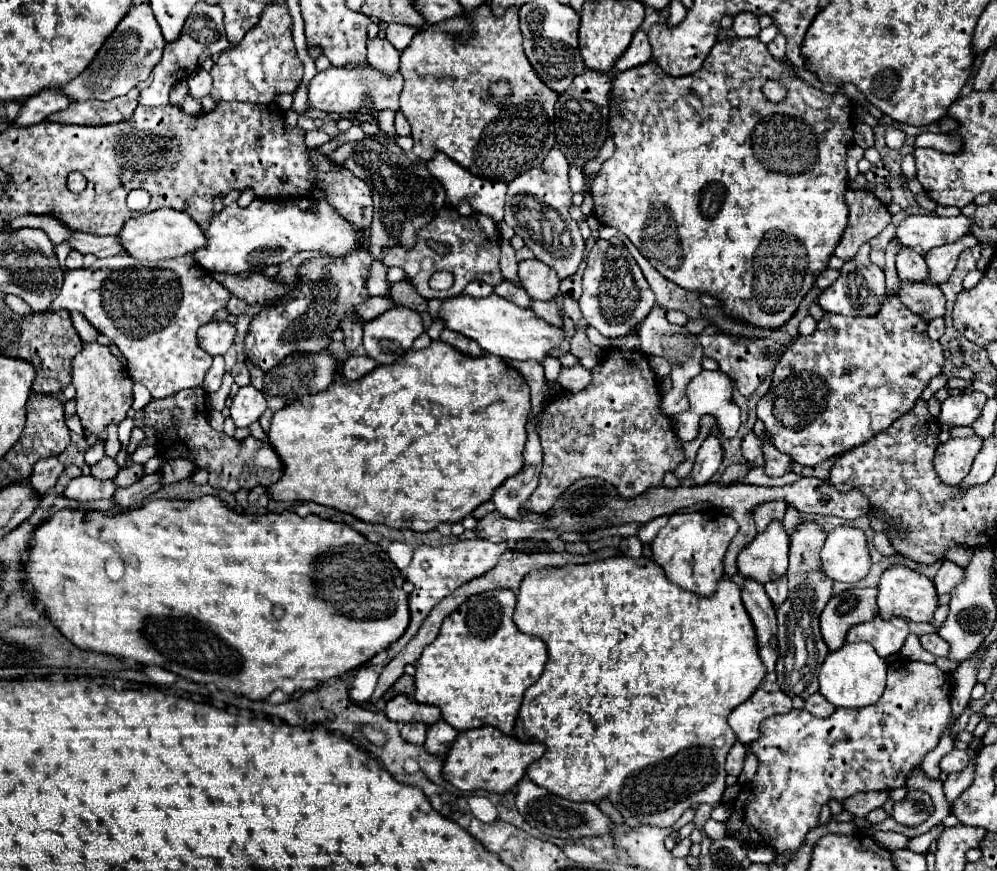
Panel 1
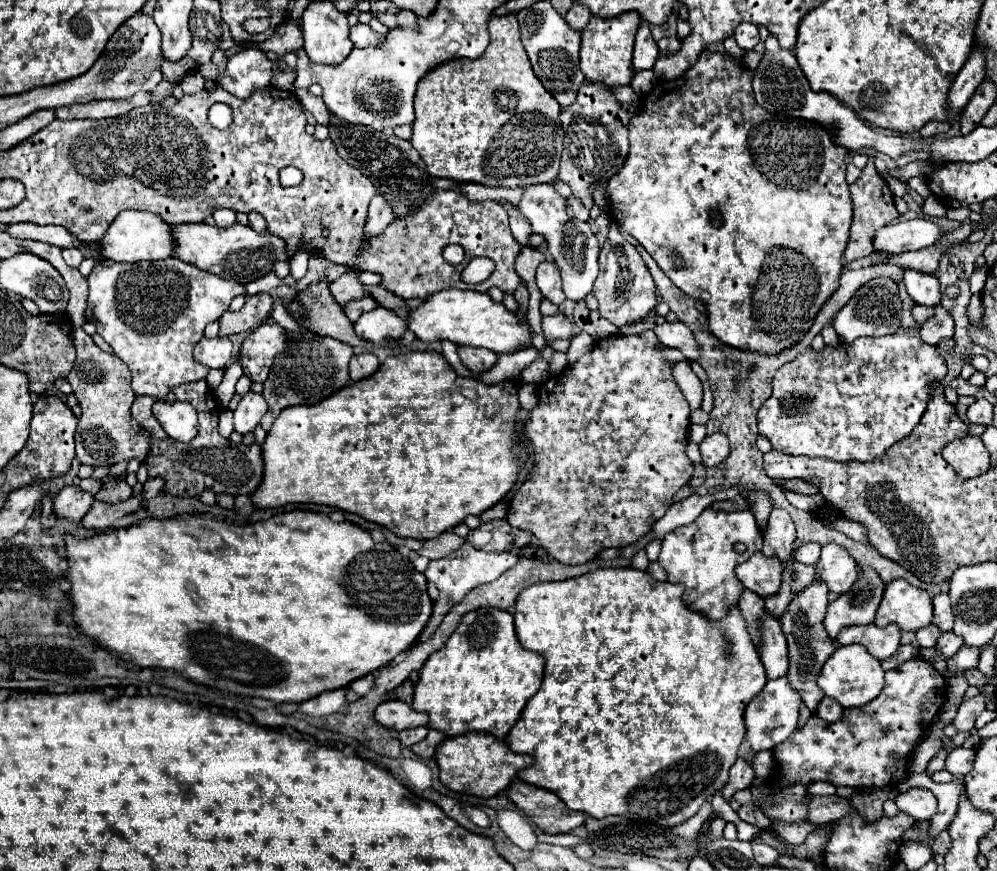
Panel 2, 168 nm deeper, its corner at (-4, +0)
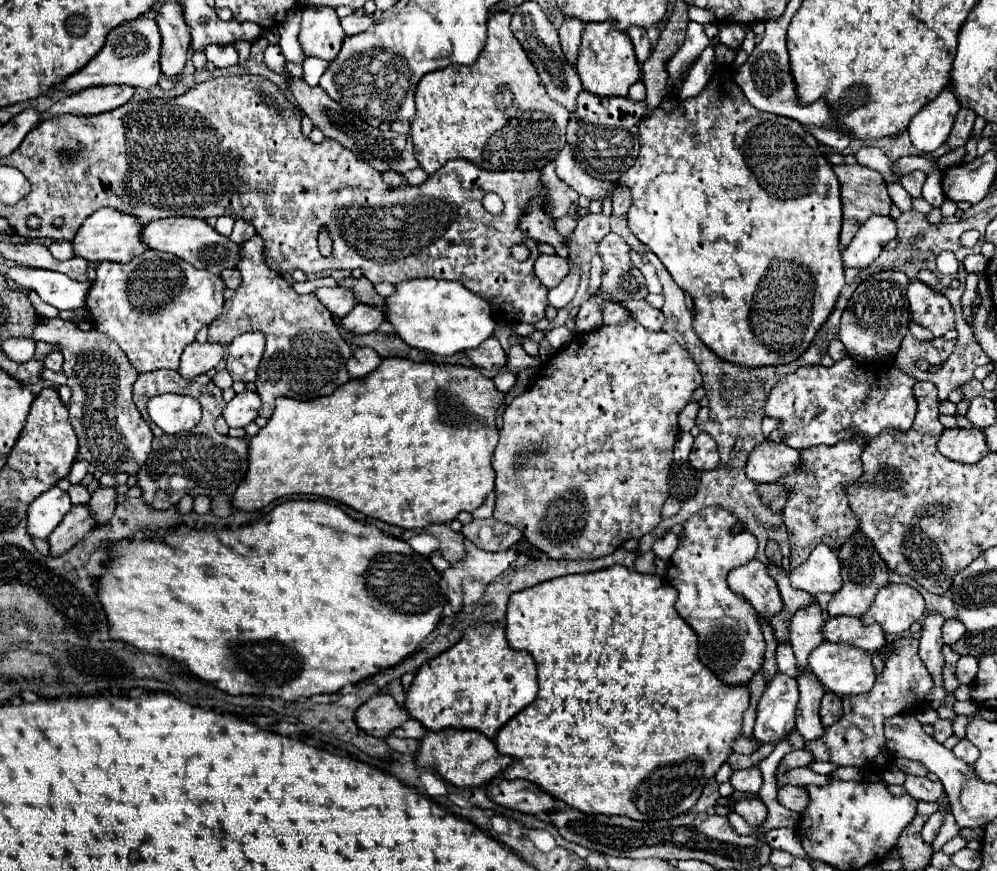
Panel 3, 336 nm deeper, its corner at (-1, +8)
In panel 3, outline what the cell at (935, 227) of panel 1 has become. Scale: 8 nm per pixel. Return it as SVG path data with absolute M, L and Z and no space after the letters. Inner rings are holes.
M870 216L862 228L856 232L854 240L846 250L842 250L844 266L866 268L878 258L884 244L898 236L898 226L890 216Z

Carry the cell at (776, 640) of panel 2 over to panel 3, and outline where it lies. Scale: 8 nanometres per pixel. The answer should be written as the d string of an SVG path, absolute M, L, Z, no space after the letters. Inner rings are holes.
M780 642L778 648L776 648L776 664L778 664L778 670L782 674L788 674L788 676L798 676L798 664L794 660L794 654L792 654L792 648L788 642Z

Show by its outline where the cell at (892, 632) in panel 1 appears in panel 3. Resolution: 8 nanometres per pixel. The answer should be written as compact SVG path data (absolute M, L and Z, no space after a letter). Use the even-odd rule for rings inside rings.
M852 616L828 618L822 632L828 642L846 642L866 652L876 652L888 644L880 624L866 626L862 624L860 618L852 618Z

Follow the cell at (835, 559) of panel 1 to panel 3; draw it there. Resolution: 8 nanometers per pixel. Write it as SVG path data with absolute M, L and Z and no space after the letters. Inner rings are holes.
M818 544L812 550L810 558L800 568L790 572L790 582L794 584L794 588L806 590L812 596L820 592L838 592L838 588L842 586L842 578L836 552L826 544Z

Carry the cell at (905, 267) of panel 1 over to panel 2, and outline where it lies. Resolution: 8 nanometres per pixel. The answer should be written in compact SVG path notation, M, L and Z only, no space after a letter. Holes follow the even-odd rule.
M907 270L903 284L907 288L907 294L923 306L937 306L941 300L939 282L933 274L921 274L915 270Z

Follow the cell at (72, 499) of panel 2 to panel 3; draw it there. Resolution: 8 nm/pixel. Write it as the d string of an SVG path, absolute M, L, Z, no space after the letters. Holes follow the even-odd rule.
M52 486L42 496L34 500L28 508L28 532L30 536L48 538L50 532L62 522L62 518L70 512L72 502L68 492L60 490L58 486Z

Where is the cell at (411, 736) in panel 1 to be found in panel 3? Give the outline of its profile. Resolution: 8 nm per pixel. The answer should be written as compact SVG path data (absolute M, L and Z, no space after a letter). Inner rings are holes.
M410 718L406 724L398 726L392 734L398 736L398 738L418 738L420 740L426 734L426 728L422 724L418 724L418 720Z

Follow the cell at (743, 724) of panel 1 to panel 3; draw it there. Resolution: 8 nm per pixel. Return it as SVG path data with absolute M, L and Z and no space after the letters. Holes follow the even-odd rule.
M782 672L774 674L756 708L754 738L758 742L780 742L794 728L796 706L798 706L796 680Z

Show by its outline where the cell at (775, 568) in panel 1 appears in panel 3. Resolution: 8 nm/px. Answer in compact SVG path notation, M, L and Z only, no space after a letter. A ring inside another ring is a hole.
M750 560L728 574L728 584L734 592L750 598L750 604L760 616L772 618L782 610L782 598L776 588L776 580L766 572L766 564Z

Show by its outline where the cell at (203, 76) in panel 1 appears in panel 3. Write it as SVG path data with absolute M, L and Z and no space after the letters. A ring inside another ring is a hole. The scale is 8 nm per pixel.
M210 44L204 50L208 62L212 62L216 68L226 68L238 64L238 52L234 50L232 44Z

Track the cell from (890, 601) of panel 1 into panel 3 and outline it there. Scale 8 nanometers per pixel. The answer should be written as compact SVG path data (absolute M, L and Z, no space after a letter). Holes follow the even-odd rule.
M888 584L878 590L870 610L862 616L864 624L878 622L886 634L902 634L924 616L922 594L908 584Z

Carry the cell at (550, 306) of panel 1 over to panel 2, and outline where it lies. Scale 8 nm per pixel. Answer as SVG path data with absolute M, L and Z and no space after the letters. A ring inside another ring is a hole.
M557 314L557 316L545 316L543 318L543 332L547 340L555 340L555 338L565 338L571 340L573 338L573 324L567 316Z

